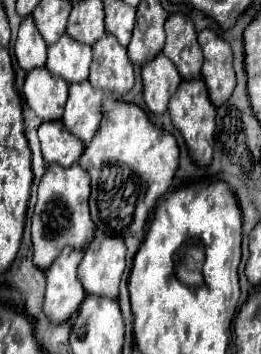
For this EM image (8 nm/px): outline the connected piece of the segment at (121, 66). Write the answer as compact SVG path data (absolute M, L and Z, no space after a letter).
M106 33L92 45L94 59L90 65L90 83L96 89L110 91L114 95L124 95L134 85L132 63L126 55L126 47L122 47L116 37Z

